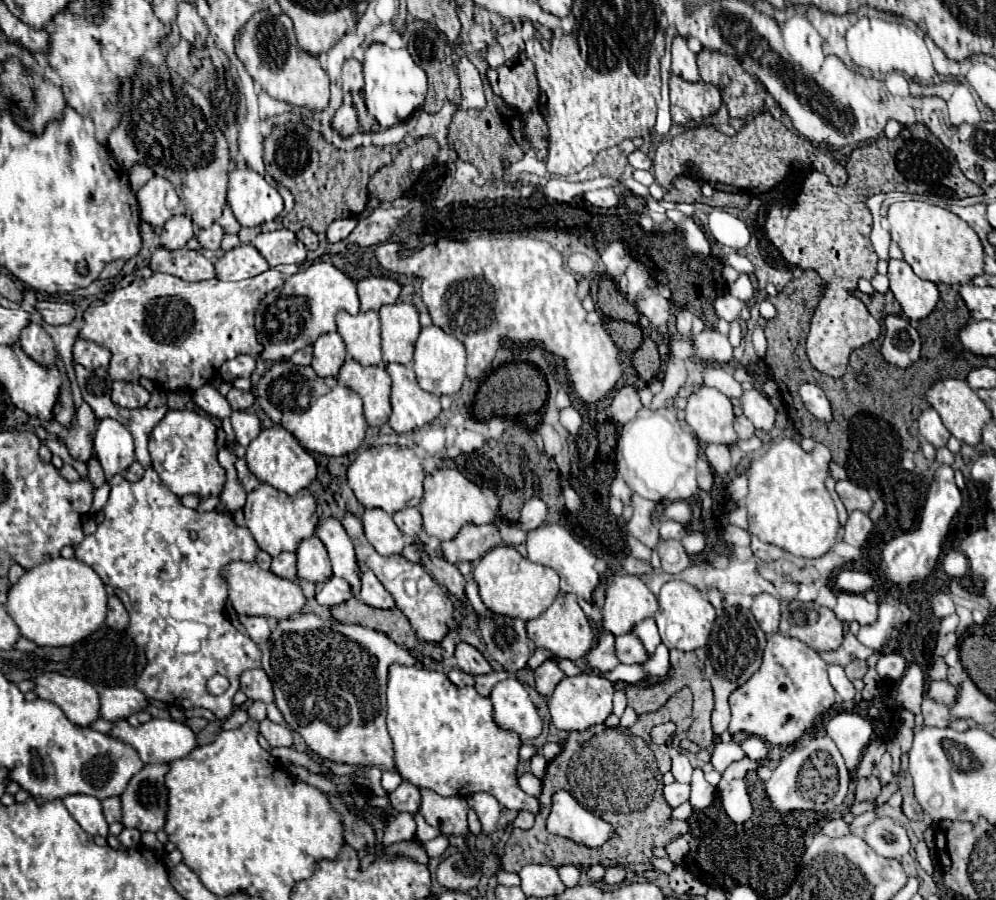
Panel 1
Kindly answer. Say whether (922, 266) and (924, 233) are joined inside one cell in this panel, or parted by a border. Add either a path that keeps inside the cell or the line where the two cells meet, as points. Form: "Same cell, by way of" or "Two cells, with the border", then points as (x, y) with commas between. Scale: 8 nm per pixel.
Same cell, by way of (927, 250)

